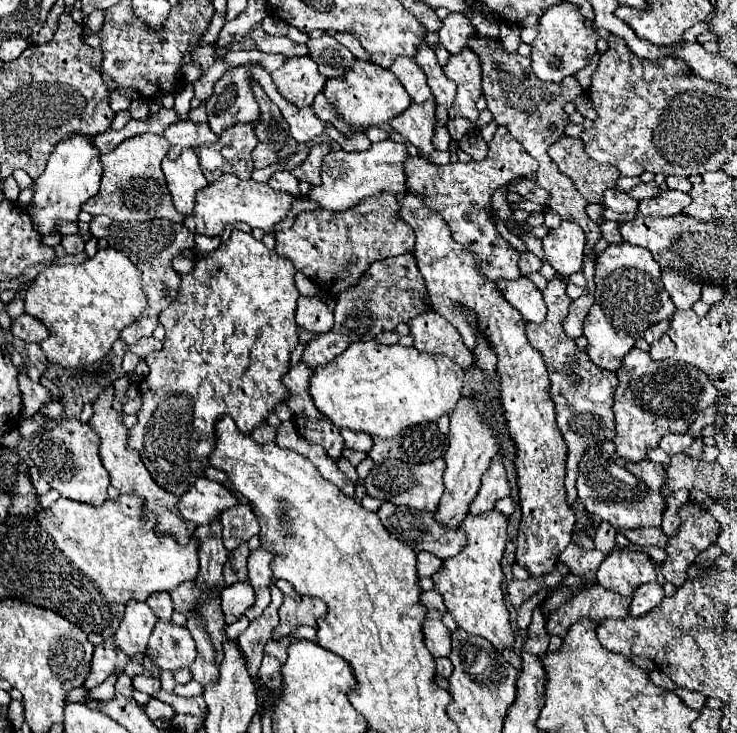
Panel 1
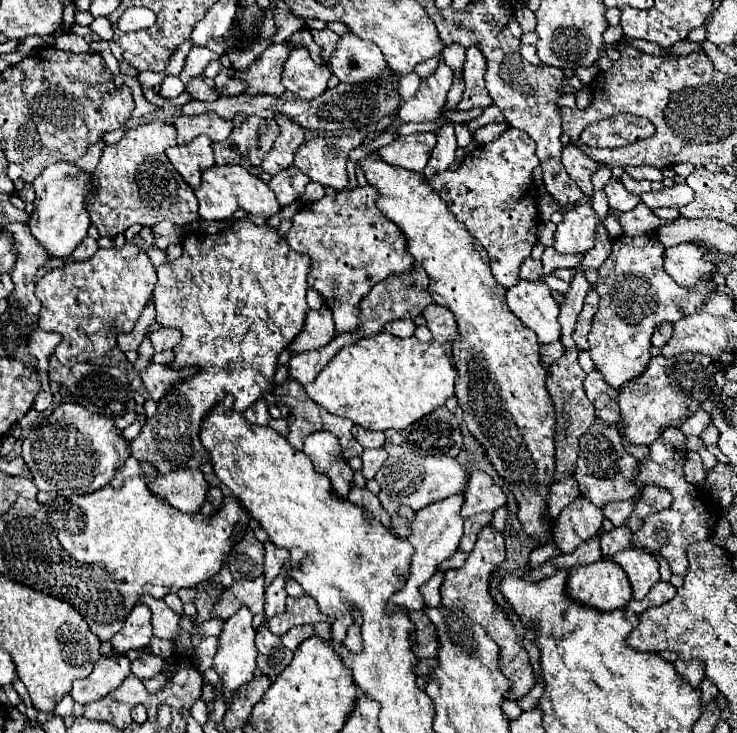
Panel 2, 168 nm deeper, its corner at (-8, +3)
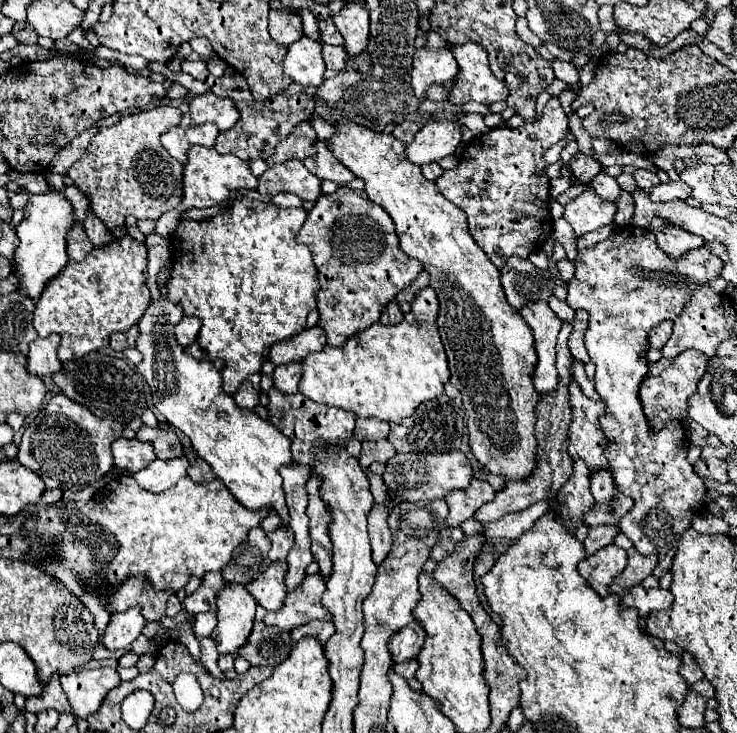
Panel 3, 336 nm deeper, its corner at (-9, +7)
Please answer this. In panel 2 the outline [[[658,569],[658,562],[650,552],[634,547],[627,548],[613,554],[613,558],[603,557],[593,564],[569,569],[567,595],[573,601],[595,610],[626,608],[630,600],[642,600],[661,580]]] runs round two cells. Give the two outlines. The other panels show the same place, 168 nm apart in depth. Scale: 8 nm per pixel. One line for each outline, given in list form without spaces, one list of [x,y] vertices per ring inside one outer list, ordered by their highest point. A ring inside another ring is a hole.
[[[631,547],[613,554],[612,560],[626,572],[634,600],[642,600],[661,580],[658,562],[650,552]]]
[[[603,557],[589,565],[575,566],[569,569],[567,577],[567,595],[573,601],[591,609],[611,611],[626,608],[632,599],[632,587],[626,572],[612,558]]]

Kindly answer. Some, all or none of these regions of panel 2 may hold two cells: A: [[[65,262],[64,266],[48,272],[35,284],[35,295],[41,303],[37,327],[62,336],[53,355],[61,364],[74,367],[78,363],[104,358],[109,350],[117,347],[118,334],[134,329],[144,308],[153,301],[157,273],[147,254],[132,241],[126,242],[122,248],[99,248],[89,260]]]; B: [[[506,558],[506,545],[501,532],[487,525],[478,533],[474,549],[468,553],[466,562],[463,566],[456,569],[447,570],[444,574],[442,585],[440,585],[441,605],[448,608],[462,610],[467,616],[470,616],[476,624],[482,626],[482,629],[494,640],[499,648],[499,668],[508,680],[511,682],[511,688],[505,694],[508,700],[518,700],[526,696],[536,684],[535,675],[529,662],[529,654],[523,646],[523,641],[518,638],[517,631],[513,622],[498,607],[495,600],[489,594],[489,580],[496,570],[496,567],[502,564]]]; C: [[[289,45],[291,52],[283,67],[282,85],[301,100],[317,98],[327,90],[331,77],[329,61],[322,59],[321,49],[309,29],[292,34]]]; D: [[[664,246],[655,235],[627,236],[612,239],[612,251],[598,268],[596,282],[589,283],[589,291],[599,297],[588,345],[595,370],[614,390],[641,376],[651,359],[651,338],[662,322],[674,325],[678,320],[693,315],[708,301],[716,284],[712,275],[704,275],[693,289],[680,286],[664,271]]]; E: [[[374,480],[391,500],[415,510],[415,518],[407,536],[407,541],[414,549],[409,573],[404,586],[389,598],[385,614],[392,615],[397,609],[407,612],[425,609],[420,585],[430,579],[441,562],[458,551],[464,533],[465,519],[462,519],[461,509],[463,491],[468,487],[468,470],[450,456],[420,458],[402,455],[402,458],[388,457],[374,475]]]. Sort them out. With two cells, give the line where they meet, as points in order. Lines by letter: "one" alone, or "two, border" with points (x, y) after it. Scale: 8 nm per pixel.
A: one
B: one
C: two, border (291, 49), (303, 47), (318, 64), (328, 65)
D: one
E: two, border (462, 493), (456, 493), (433, 501), (415, 511)

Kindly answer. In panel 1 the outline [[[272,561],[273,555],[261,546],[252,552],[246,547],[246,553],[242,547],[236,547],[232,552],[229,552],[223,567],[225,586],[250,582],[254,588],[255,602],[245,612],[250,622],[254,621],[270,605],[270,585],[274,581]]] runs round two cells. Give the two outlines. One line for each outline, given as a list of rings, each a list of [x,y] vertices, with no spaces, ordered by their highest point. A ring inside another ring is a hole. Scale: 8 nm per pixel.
[[[261,546],[249,553],[247,558],[247,582],[250,582],[255,594],[255,602],[245,612],[250,622],[254,621],[270,605],[270,585],[274,581],[272,561],[273,555]]]
[[[242,547],[229,552],[228,559],[223,567],[223,581],[225,586],[239,582],[247,582],[247,558],[249,557],[249,548],[246,547],[246,553]]]

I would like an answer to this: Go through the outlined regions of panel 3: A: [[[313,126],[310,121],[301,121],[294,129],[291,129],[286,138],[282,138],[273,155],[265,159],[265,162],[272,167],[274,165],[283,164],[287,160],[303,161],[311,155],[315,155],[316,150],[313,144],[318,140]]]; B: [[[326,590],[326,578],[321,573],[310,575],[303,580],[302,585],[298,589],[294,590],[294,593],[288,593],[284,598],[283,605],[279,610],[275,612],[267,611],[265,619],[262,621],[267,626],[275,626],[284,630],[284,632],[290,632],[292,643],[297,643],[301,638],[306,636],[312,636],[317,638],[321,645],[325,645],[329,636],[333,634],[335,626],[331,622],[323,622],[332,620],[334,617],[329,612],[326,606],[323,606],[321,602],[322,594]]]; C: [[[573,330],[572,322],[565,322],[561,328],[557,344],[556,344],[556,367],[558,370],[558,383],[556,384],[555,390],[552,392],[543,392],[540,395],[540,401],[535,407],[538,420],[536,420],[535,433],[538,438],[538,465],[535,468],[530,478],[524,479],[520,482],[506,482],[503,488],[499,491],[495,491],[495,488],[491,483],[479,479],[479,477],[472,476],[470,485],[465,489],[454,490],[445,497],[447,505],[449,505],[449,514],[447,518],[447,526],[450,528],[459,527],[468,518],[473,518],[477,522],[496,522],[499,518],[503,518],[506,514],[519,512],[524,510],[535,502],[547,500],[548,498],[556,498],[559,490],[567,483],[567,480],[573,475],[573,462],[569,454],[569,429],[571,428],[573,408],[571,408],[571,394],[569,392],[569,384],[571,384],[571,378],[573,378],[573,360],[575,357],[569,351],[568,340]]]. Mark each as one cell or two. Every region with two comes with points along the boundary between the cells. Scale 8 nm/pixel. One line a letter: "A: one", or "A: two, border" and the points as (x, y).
A: one
B: two, border (322, 621), (308, 621), (289, 631)
C: two, border (497, 491), (485, 503), (472, 517)

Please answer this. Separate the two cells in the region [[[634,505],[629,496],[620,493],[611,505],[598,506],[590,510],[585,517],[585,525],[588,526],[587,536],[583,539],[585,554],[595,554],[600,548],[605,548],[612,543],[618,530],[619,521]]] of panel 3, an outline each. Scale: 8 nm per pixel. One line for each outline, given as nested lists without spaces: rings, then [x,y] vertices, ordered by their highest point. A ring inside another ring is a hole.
[[[620,493],[611,505],[598,506],[595,503],[594,509],[590,510],[585,517],[585,525],[611,525],[618,527],[619,521],[622,521],[625,514],[629,512],[634,505],[634,501],[629,496]]]
[[[611,525],[588,526],[587,536],[582,542],[585,554],[595,554],[600,548],[605,548],[612,543],[618,532],[618,527]]]

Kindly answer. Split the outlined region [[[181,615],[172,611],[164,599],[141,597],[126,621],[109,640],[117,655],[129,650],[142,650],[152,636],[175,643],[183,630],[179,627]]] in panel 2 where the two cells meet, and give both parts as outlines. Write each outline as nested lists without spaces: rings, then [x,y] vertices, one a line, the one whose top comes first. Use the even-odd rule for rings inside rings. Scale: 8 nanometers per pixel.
[[[141,597],[139,603],[146,604],[152,614],[153,636],[175,643],[183,630],[179,627],[181,615],[172,611],[164,599]]]
[[[146,604],[134,605],[121,630],[109,640],[117,655],[124,655],[129,650],[142,650],[149,645],[153,636],[151,619],[152,614]]]

